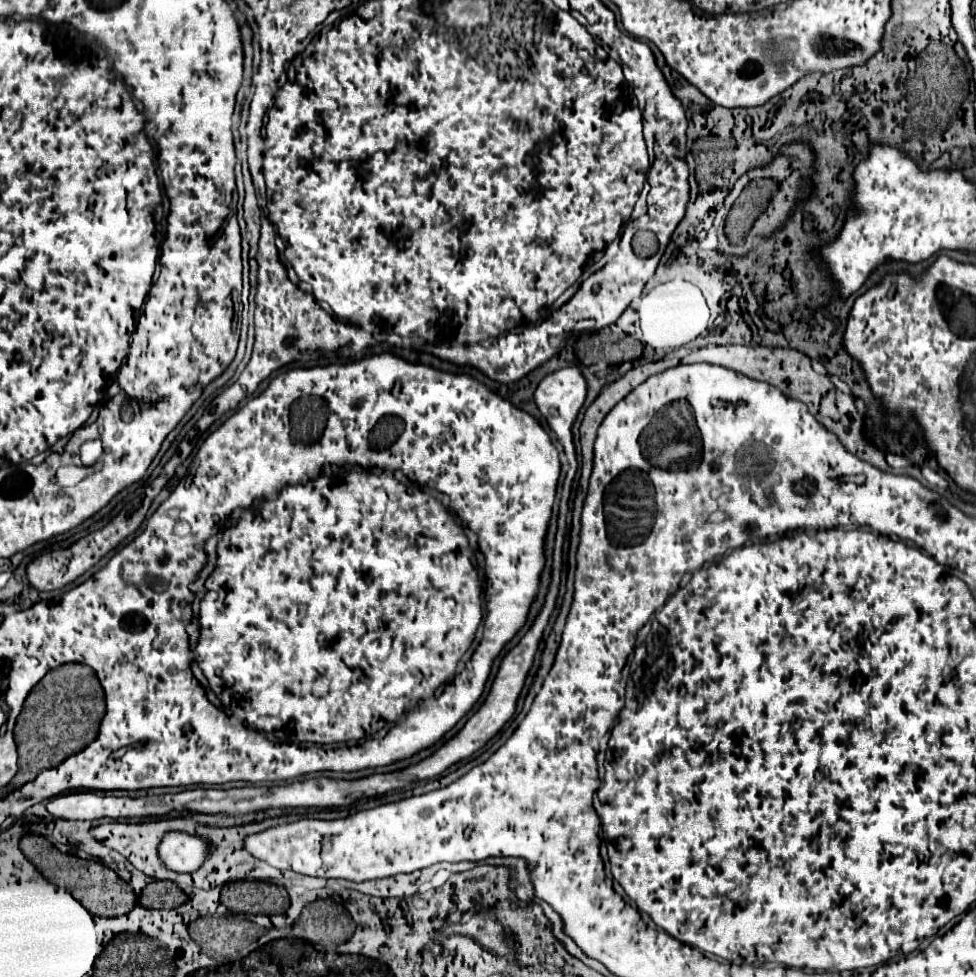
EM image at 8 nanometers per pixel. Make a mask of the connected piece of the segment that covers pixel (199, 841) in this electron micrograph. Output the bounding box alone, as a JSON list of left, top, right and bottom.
[158,831,216,873]

